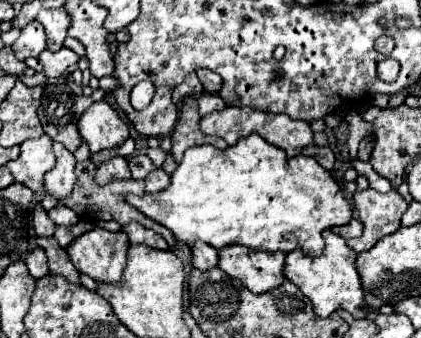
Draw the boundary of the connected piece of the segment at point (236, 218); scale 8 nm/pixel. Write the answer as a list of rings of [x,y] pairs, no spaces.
[[[259,134],[241,138],[235,146],[229,146],[227,150],[219,150],[215,146],[193,146],[185,150],[183,160],[171,174],[169,188],[143,196],[129,194],[125,196],[125,200],[147,218],[167,226],[175,234],[175,238],[185,242],[187,246],[193,246],[197,240],[201,240],[217,250],[239,244],[251,250],[267,252],[303,250],[309,256],[319,256],[323,252],[325,240],[321,232],[325,228],[347,224],[353,214],[333,176],[323,166],[319,166],[315,158],[299,154],[287,160],[281,148],[275,148]]]

